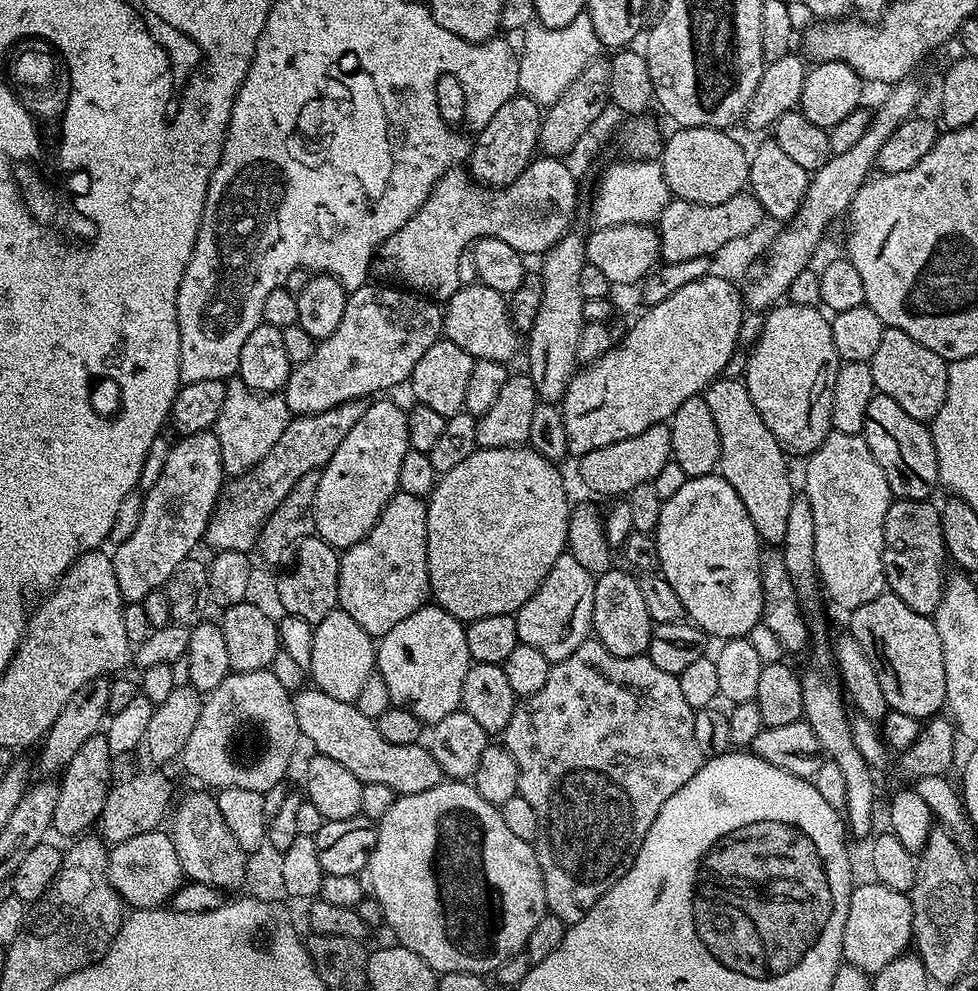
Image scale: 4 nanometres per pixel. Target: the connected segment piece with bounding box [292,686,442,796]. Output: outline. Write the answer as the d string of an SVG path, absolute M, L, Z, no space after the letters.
M305 686L292 696L292 705L301 737L308 739L319 755L342 762L361 784L381 783L395 794L409 796L442 783L440 767L429 749L418 744L394 746L394 742L386 742L386 738L378 734L375 720L366 718L355 703L347 704L330 698L321 688Z

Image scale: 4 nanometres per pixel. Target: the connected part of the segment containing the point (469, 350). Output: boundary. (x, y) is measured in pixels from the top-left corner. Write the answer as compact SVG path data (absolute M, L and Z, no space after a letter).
M479 282L471 283L465 283L443 305L443 335L450 342L462 346L462 350L466 350L466 354L470 354L476 360L511 361L511 356L519 348L521 351L522 336L508 317L508 301L505 293L490 290L490 286Z

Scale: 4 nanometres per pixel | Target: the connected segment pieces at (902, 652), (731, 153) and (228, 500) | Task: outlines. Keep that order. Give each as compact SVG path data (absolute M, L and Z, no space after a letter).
M886 590L878 598L874 598L874 602L866 602L866 606L858 606L851 612L850 620L852 620L852 625L850 625L852 637L856 639L858 646L862 646L862 650L866 650L866 658L870 658L870 666L874 666L874 674L878 674L878 682L882 685L882 694L886 694L889 709L902 714L910 714L910 718L921 722L937 715L946 704L946 662L942 658L942 638L938 638L935 619L932 616L923 616L910 610L910 606L906 606L906 602L902 602L902 598L898 598L893 592Z
M677 127L675 129L676 133L673 134L672 137L667 137L664 140L664 150L660 154L659 158L659 166L661 170L664 172L664 177L666 178L666 182L668 183L669 193L675 199L685 200L686 202L698 202L699 204L717 204L718 202L726 202L726 198L734 198L738 195L739 192L745 191L746 185L749 183L748 181L748 167L749 167L749 153L746 151L744 153L744 148L739 144L738 141L735 140L731 135L733 134L731 131L722 129L722 128L681 128Z
M367 399L351 400L325 412L289 419L286 430L282 430L282 438L274 442L270 454L266 454L266 458L259 460L243 476L235 477L226 490L221 491L208 528L204 531L203 543L209 544L216 552L251 553L257 547L260 530L271 512L304 474L321 469L330 462L334 450L342 446L342 438L350 434L354 422L364 417L368 405Z

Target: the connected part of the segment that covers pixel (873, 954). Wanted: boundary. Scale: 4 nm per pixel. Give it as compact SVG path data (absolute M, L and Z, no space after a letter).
M875 882L857 883L850 894L850 910L842 930L843 963L875 974L894 958L905 955L913 943L912 910L909 897Z

